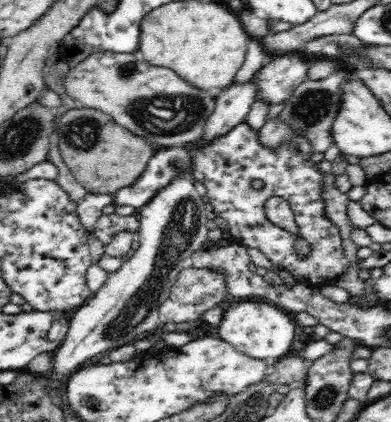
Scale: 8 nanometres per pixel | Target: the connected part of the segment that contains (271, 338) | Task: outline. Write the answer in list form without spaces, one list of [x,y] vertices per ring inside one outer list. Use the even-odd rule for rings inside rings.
[[[245,301],[226,306],[217,331],[221,341],[230,343],[242,354],[262,359],[271,364],[293,351],[291,343],[295,339],[295,322],[290,313],[267,302]]]

